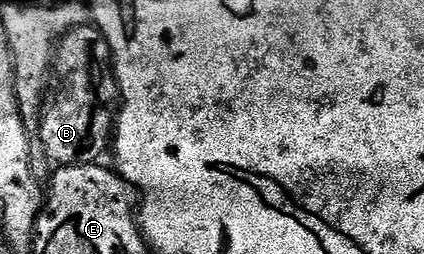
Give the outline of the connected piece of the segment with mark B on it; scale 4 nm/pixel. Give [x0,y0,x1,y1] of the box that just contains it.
[36,28,120,166]

